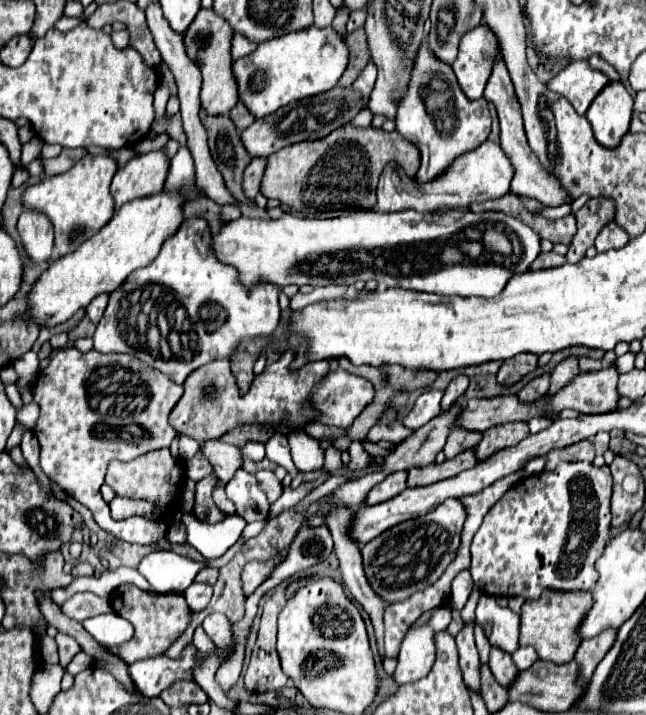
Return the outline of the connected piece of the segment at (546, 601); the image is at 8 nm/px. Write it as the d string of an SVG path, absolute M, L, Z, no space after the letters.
M545 589L539 599L525 601L521 613L521 645L535 647L539 659L567 663L573 659L577 645L581 643L577 635L579 621L583 619L585 611L591 607L591 593L589 591L575 591L575 593L559 593L555 589Z

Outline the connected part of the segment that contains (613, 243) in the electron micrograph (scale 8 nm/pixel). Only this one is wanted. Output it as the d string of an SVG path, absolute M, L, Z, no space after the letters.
M611 221L599 231L599 235L595 239L595 247L599 253L603 253L603 251L615 249L615 247L623 247L627 241L629 241L629 235L615 221Z

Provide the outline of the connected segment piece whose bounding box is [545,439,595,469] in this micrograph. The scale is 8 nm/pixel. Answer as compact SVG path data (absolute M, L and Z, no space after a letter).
M585 439L579 441L575 445L563 447L563 449L553 449L551 453L547 453L547 469L555 469L559 461L593 461L595 459L595 445L593 441Z

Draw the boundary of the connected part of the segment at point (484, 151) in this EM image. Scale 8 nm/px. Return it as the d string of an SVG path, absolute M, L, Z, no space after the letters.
M489 139L479 145L477 149L459 155L441 177L435 177L435 181L429 181L427 185L419 185L415 177L407 177L403 169L399 169L395 163L387 163L379 183L377 183L377 205L375 209L381 213L395 213L405 209L415 209L419 213L431 213L439 209L465 209L471 203L481 203L487 199L497 199L509 191L509 183L514 176L513 165L507 159L505 151L491 143Z

